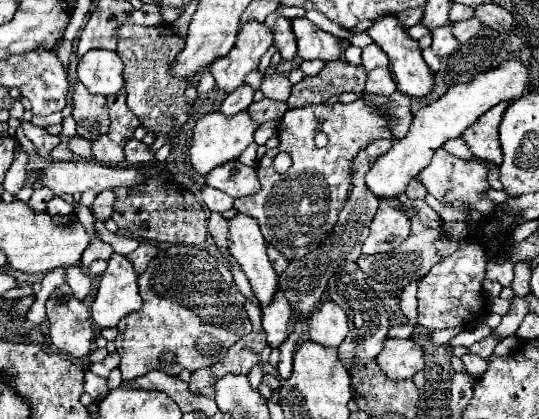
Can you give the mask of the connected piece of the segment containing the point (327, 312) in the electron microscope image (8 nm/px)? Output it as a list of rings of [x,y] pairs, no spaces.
[[[325,302],[309,318],[309,336],[315,344],[337,348],[347,336],[347,316],[335,302]]]

